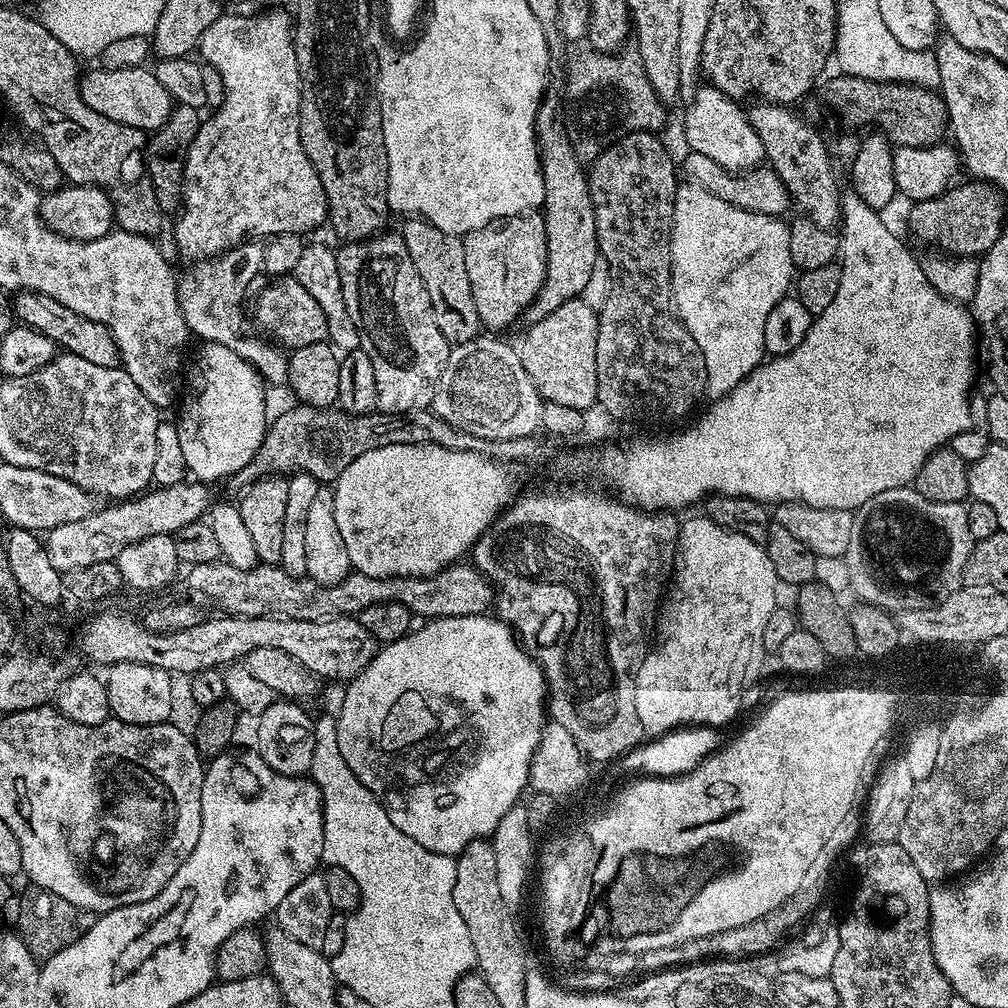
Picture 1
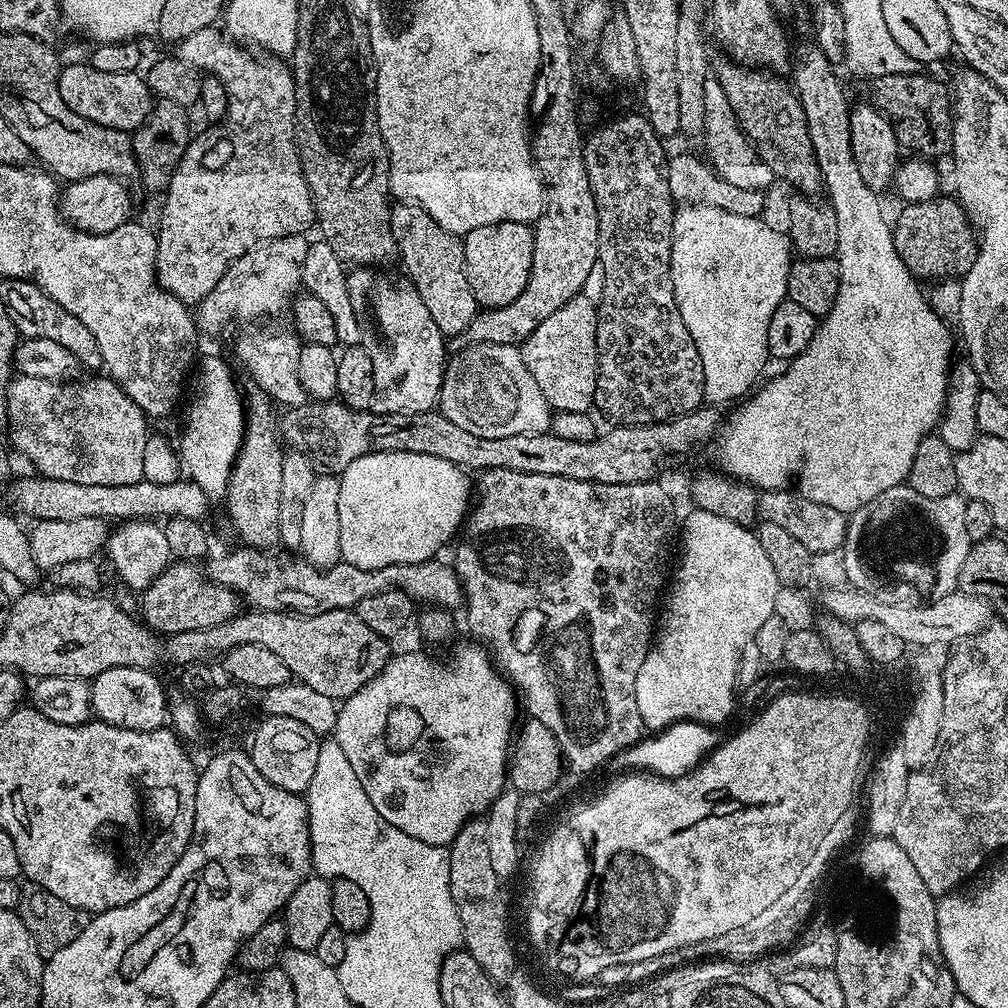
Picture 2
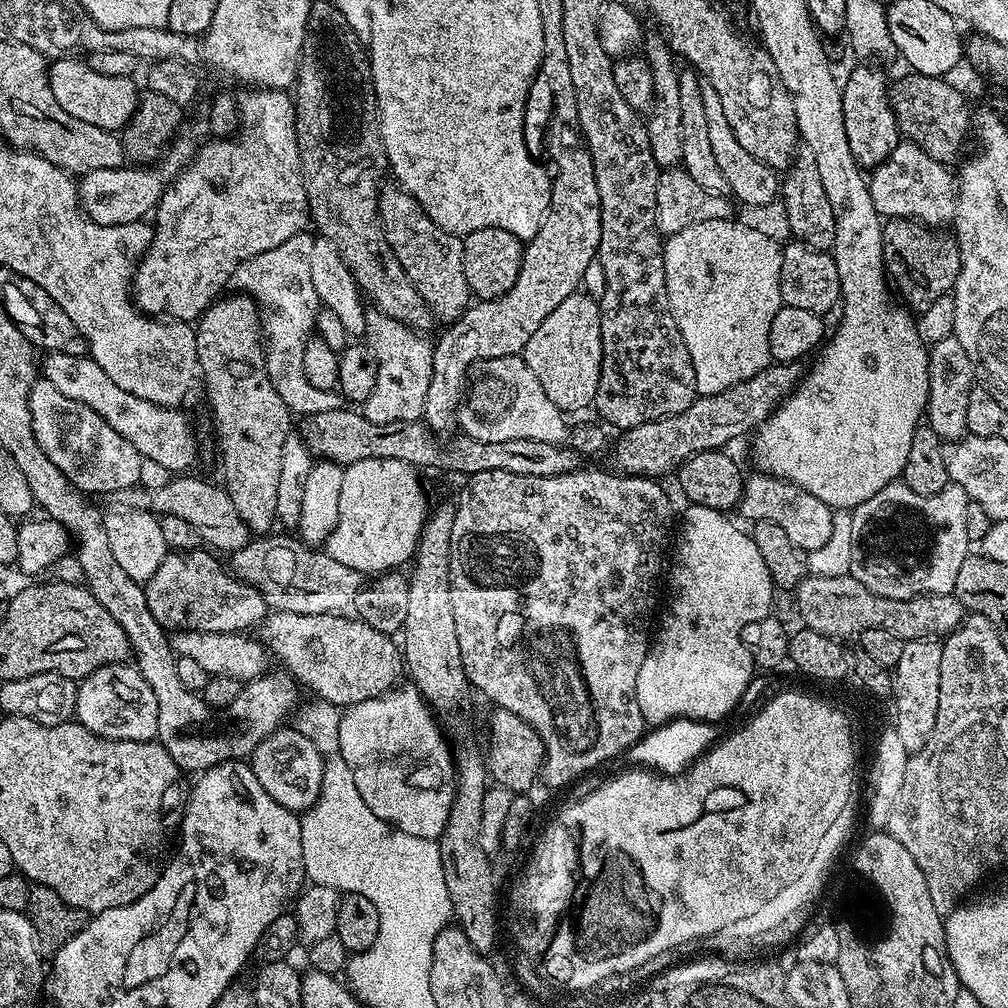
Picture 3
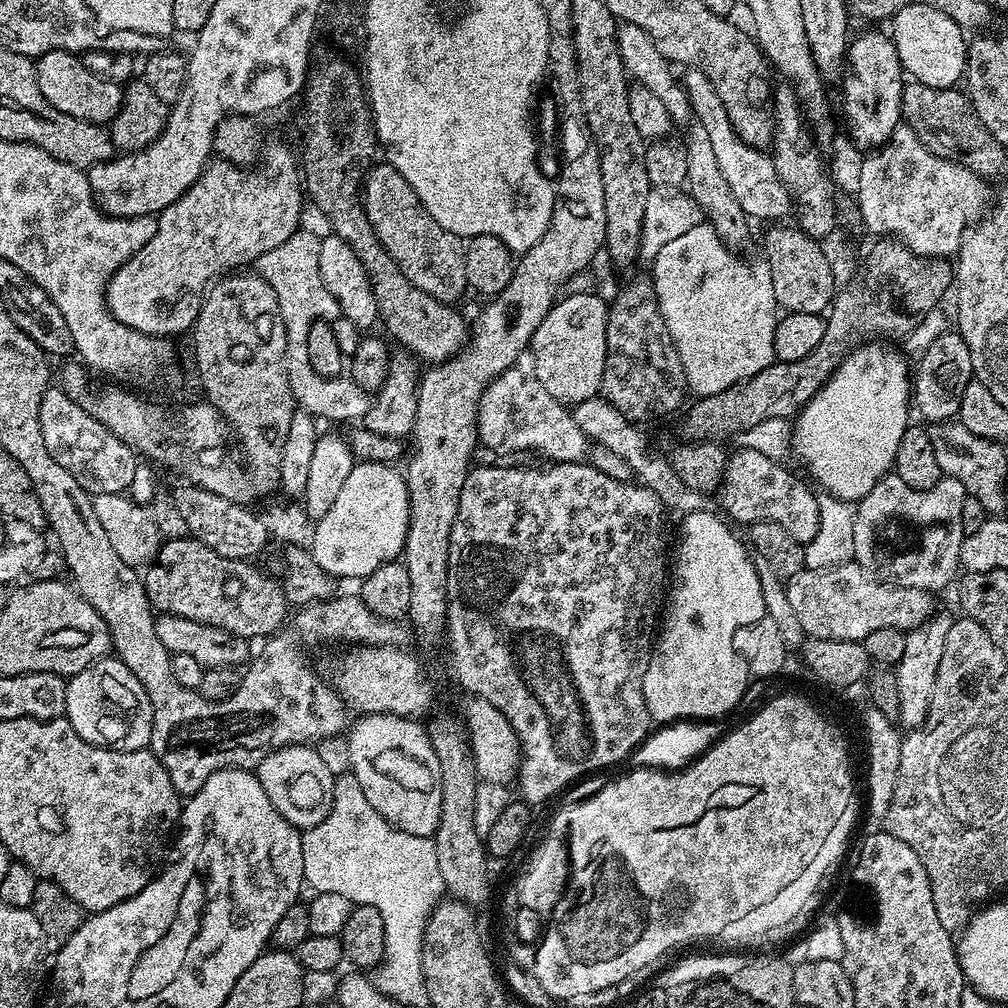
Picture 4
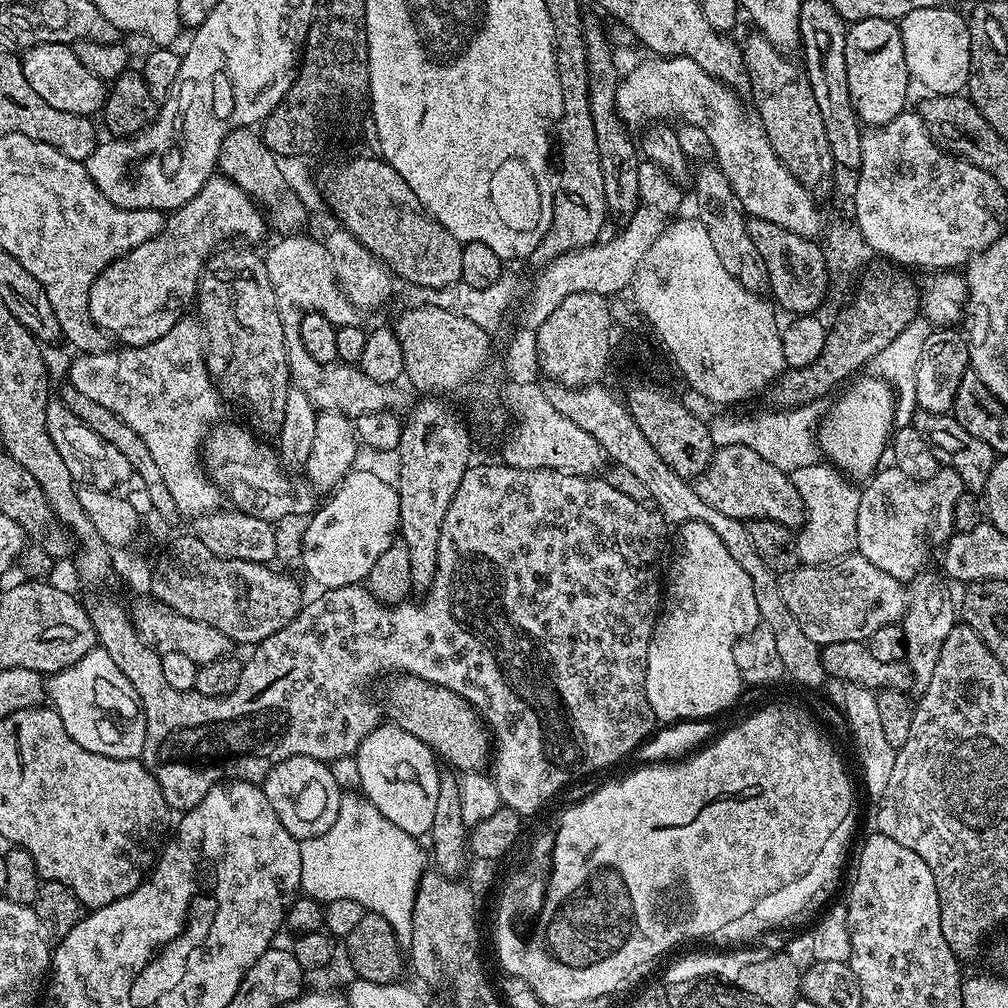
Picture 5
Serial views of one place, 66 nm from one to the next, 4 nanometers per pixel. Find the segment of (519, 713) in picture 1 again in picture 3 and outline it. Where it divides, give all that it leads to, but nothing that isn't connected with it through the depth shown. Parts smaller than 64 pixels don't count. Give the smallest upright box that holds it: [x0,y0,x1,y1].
[338,686,456,841]

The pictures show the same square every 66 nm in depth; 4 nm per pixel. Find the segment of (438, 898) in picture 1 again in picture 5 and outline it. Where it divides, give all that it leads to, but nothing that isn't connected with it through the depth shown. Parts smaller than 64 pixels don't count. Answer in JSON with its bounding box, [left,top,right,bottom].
[300,794,426,942]

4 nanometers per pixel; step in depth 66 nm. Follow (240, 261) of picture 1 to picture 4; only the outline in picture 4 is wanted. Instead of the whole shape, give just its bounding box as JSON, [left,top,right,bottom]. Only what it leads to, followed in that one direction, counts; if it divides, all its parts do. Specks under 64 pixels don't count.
[255,230,370,421]

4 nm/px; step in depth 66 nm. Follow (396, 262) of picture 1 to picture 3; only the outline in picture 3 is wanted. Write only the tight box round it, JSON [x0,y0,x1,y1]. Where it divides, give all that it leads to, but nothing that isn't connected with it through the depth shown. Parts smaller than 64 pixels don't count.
[362,306,433,424]

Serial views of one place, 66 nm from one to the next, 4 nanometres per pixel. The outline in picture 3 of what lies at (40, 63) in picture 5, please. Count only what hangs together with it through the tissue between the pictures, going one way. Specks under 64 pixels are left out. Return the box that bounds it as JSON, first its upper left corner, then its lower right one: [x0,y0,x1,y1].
[48,58,141,133]

